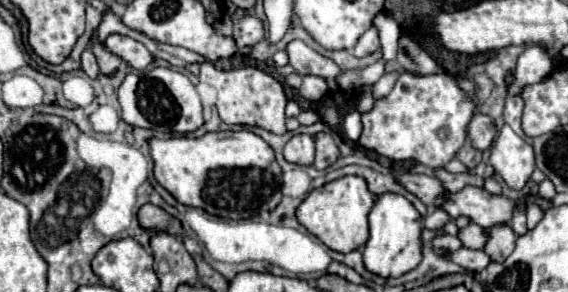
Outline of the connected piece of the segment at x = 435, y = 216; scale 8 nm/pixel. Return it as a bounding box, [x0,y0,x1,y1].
[424,208,450,230]

